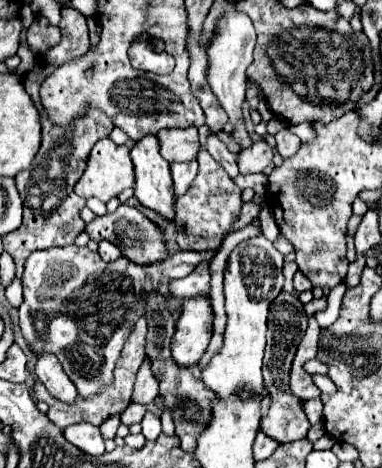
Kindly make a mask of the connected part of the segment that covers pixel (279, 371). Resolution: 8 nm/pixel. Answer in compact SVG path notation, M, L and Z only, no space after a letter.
M281 291L275 301L269 307L269 319L267 319L267 347L265 347L265 359L263 359L263 383L271 397L271 407L261 419L261 431L269 437L275 437L279 443L289 443L307 437L311 424L307 421L301 399L295 397L289 389L289 371L291 363L297 351L299 341L303 339L303 333L307 331L307 315L303 311L301 301L297 295Z

